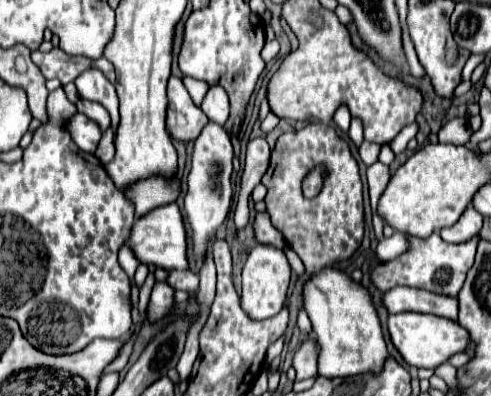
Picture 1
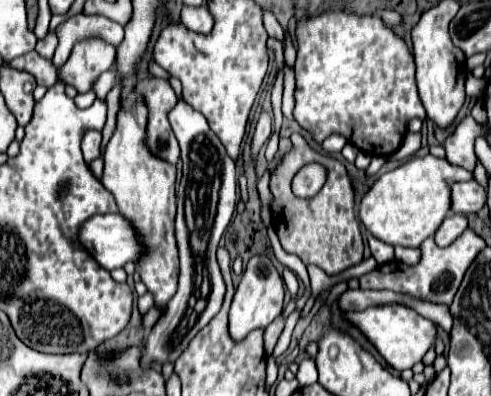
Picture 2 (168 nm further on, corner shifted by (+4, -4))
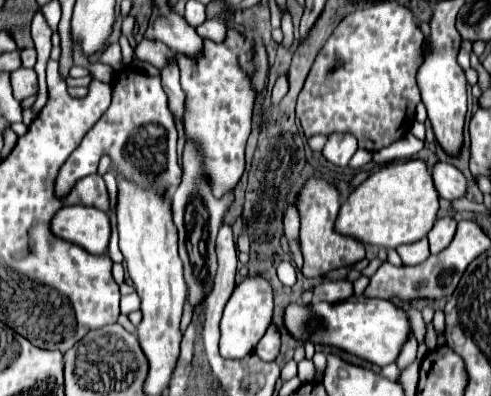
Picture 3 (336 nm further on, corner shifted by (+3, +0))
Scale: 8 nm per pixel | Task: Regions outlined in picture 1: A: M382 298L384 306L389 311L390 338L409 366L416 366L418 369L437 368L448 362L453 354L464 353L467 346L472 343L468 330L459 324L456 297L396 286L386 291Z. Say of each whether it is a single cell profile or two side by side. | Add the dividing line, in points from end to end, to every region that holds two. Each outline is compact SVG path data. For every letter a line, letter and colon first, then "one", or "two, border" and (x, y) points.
A: two, border (389, 315), (404, 311), (417, 311), (420, 313), (432, 313), (457, 321)

